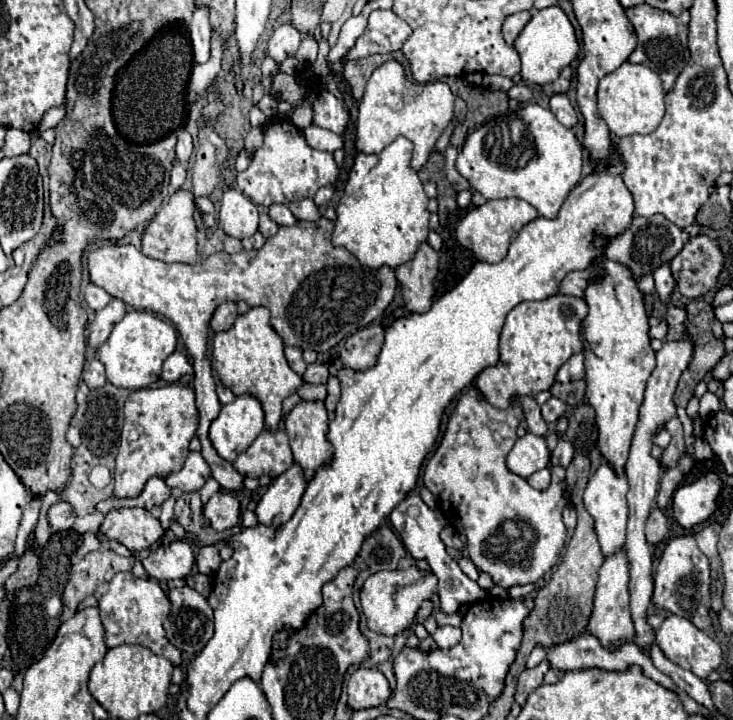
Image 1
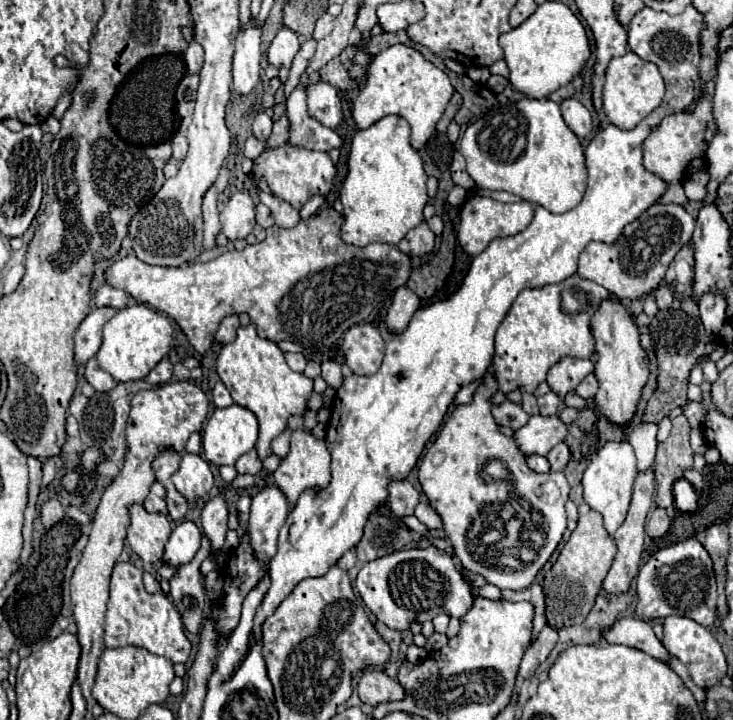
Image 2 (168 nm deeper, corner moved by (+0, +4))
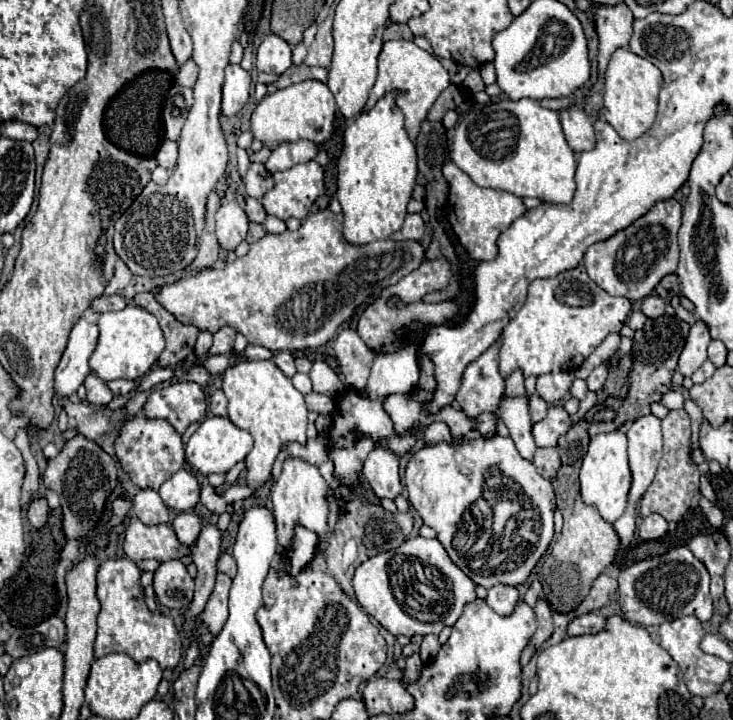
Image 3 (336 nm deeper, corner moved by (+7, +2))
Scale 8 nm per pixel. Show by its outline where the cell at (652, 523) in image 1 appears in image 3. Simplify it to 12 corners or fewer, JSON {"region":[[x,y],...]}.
{"region":[[649,515],[639,525],[645,541],[667,535],[667,521],[661,515]]}

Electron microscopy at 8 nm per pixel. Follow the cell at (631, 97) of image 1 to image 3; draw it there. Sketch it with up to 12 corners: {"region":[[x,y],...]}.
{"region":[[631,49],[605,73],[605,121],[627,141],[655,121],[663,75]]}

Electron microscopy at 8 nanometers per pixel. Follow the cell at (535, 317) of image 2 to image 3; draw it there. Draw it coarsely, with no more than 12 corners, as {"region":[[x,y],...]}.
{"region":[[583,265],[529,285],[499,371],[575,371],[633,303]]}

